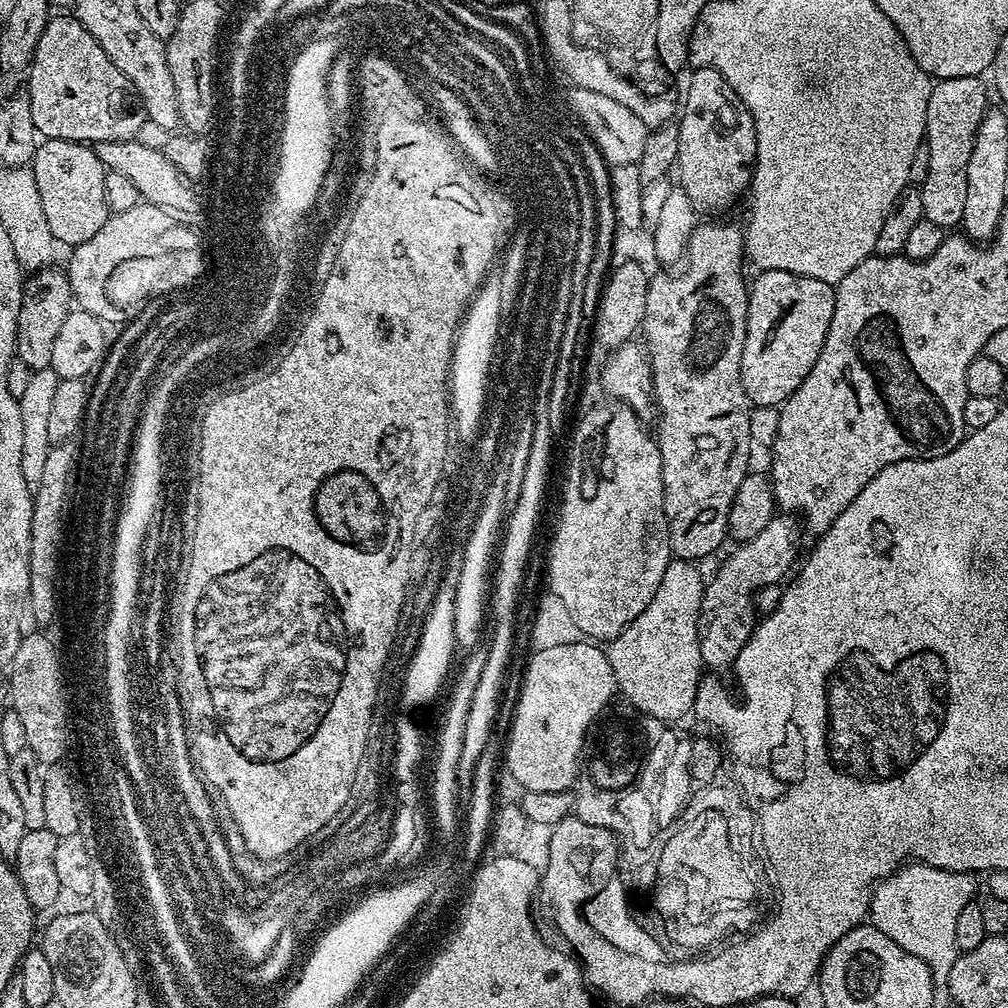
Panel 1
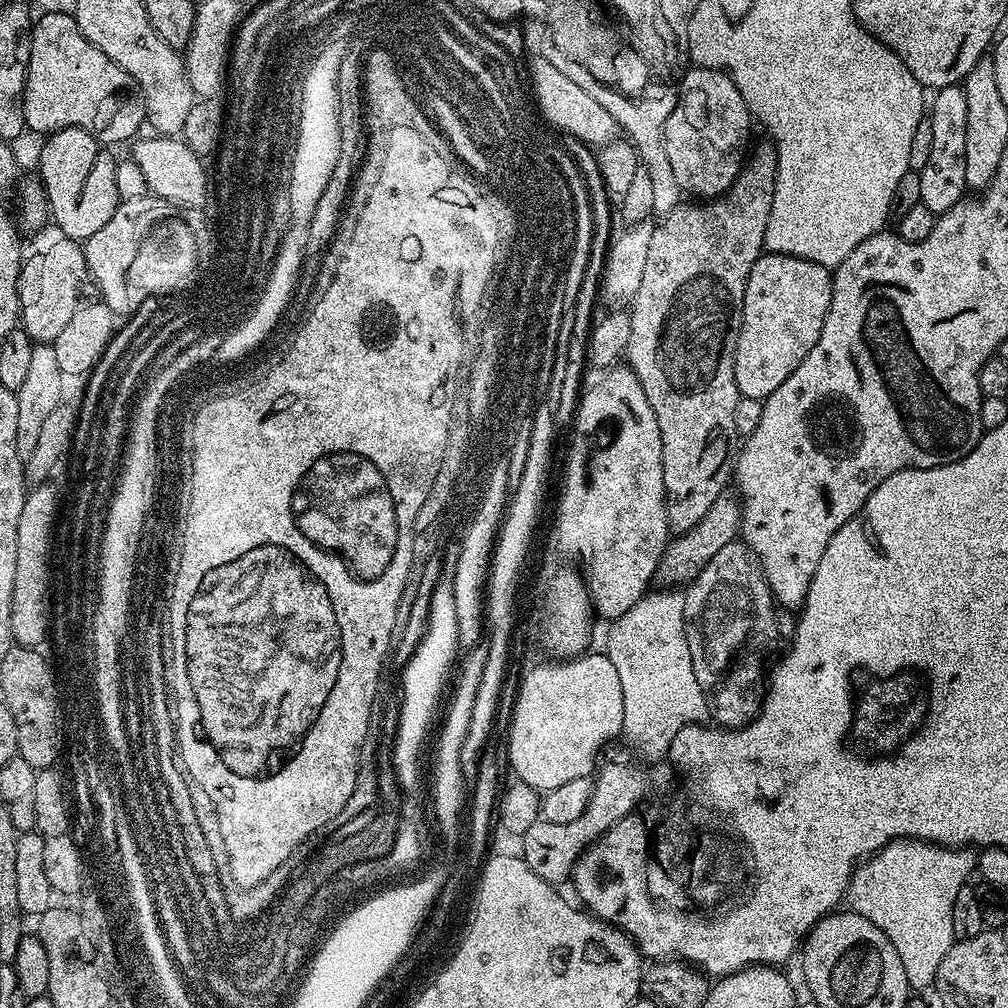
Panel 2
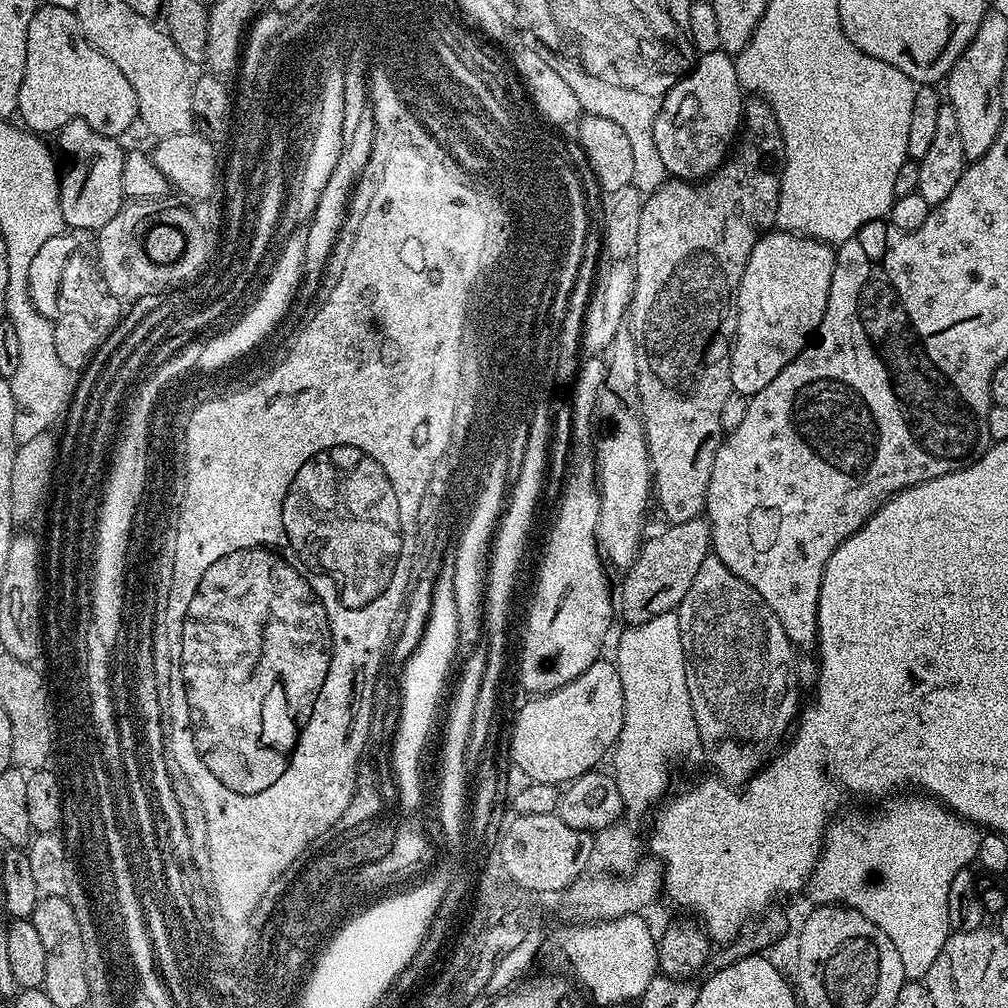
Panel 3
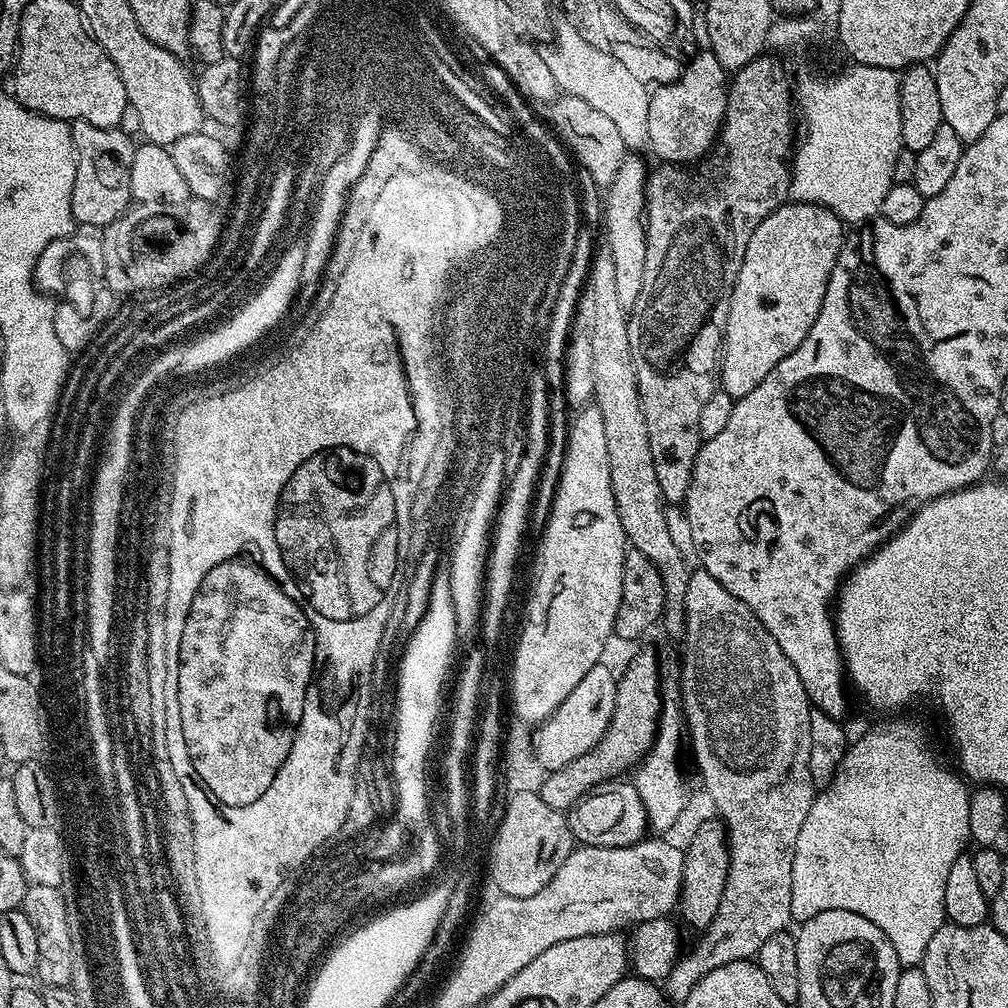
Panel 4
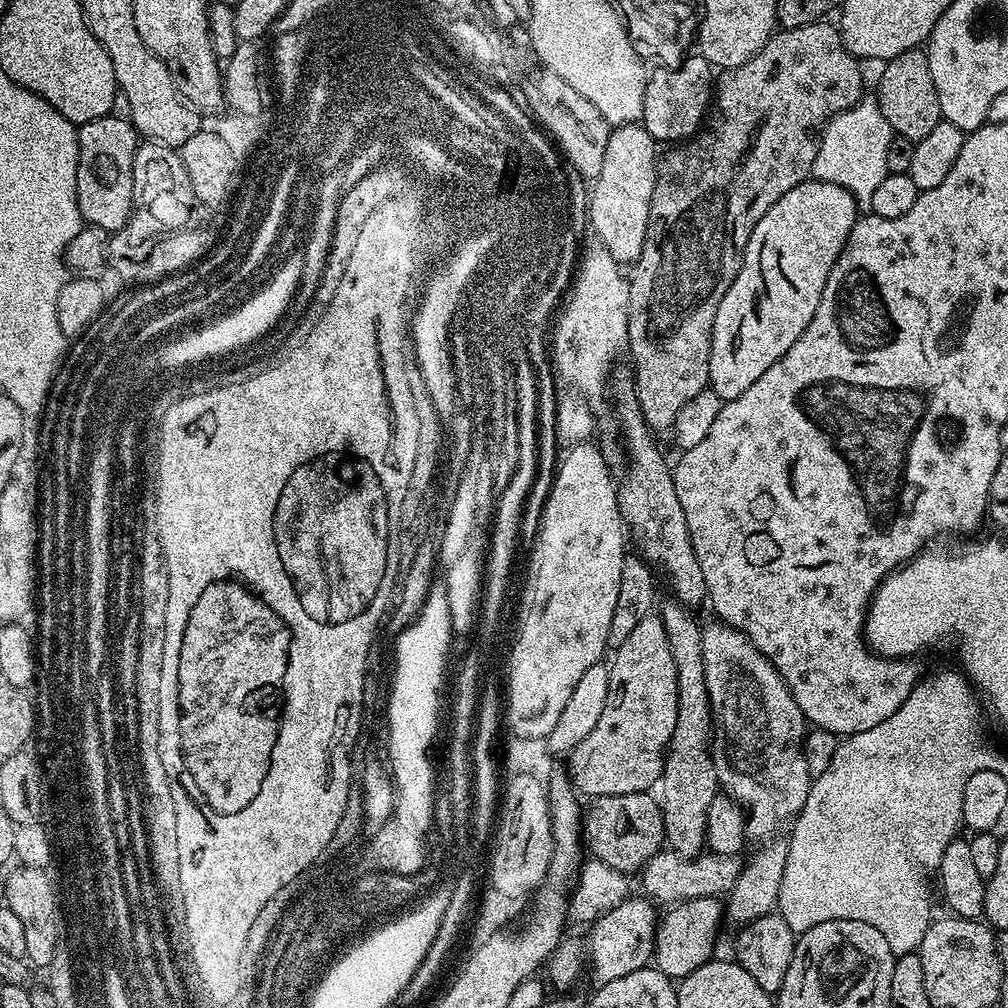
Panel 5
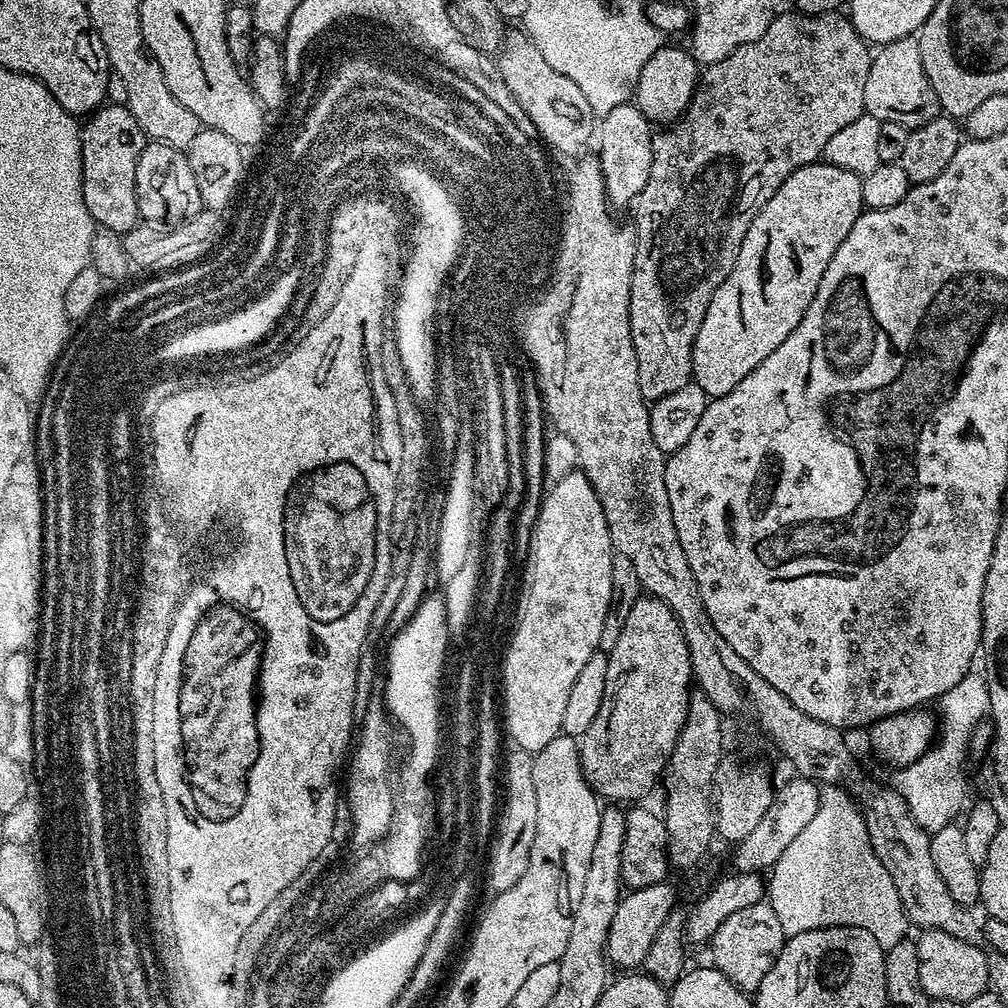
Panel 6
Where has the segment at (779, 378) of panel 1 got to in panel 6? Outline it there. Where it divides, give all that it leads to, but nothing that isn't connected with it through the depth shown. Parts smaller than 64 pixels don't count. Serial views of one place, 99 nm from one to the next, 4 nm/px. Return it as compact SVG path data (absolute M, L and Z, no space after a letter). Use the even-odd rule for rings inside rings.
M827 162L807 164L794 170L794 174L774 190L766 206L762 206L756 212L754 222L750 222L750 230L746 230L746 238L742 238L738 258L718 290L714 290L714 298L710 298L710 306L706 306L702 326L698 326L698 334L692 343L692 380L702 386L709 398L730 394L730 390L734 390L734 386L738 386L738 382L758 366L758 362L770 358L770 354L790 338L790 330L802 322L806 306L814 302L818 282L822 282L822 274L826 274L830 258L834 258L838 246L842 246L846 234L850 234L863 211L861 177Z

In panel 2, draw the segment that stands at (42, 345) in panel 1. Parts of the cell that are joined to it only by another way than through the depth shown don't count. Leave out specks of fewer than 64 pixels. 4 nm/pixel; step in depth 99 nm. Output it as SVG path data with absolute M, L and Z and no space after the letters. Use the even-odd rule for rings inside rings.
M61 237L44 252L38 252L21 263L16 292L20 296L20 315L22 327L36 344L51 344L62 334L62 323L47 324L39 312L40 304L32 296L78 296L88 287L89 276L83 247L68 237Z

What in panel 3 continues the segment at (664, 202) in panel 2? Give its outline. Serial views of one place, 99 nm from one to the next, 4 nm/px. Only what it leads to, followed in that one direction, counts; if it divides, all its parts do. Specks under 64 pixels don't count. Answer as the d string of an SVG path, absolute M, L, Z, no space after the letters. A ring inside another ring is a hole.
M588 75L588 88L604 88L604 92L580 92L577 95L581 109L589 116L601 116L610 118L610 122L615 122L622 129L622 134L630 142L630 151L634 153L634 178L631 185L636 187L640 193L647 194L658 190L669 179L666 166L662 166L662 157L658 154L658 146L654 146L654 118L660 109L660 100L655 96L640 94L637 90L622 88L611 79L604 76L596 76L596 82L590 84Z

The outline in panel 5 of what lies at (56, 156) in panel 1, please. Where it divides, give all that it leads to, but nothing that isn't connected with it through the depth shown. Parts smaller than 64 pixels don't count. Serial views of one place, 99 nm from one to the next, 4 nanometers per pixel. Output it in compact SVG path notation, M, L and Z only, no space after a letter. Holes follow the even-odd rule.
M103 116L94 122L79 125L80 153L78 154L78 174L76 175L76 201L80 211L81 221L85 225L93 224L94 229L109 234L115 234L129 226L128 219L134 213L134 158L138 147L138 133L131 120Z

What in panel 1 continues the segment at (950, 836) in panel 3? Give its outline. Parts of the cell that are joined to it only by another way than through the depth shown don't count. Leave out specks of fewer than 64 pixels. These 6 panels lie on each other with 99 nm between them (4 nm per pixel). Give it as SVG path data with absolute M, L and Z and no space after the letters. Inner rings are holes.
M919 862L905 863L873 887L870 897L870 923L873 928L882 930L882 934L886 934L890 942L898 942L898 946L902 946L906 954L922 958L922 962L926 962L926 966L930 966L937 977L947 977L958 955L954 942L958 913L962 911L962 906L973 903L976 880L977 877L971 872L951 872Z

